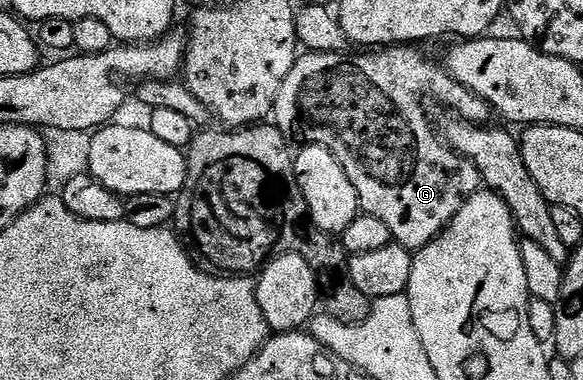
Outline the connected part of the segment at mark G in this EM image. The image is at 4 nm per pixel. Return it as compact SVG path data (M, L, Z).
M398 44L378 49L376 52L353 52L357 54L349 54L350 52L335 54L302 53L298 57L297 63L291 68L291 72L287 72L287 80L283 80L283 88L279 88L279 96L275 96L271 115L272 125L283 131L290 139L302 138L300 140L302 143L322 146L330 150L335 156L335 160L339 160L339 164L343 164L343 172L347 172L347 180L351 180L351 184L355 184L355 192L361 201L361 210L383 220L383 224L387 224L387 228L391 228L393 241L398 242L400 246L406 246L410 252L419 251L431 240L438 238L442 230L445 229L445 225L455 216L455 212L459 212L459 208L463 208L465 201L483 186L481 173L475 168L475 164L450 146L445 145L442 135L438 131L437 134L433 131L433 126L429 123L428 116L425 115L425 106L421 103L421 98L434 98L435 101L442 102L445 106L457 106L456 113L466 122L485 124L490 121L489 114L491 115L491 108L475 91L468 90L463 84L459 84L449 75L449 71L440 61L432 62L421 50L424 49L413 44Z

